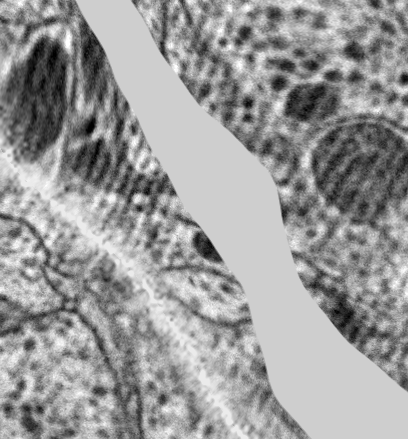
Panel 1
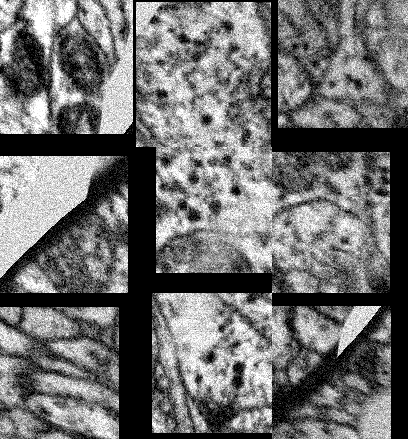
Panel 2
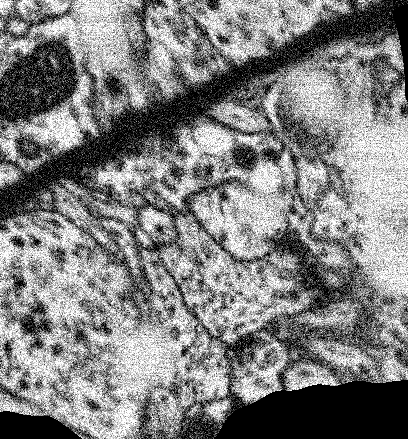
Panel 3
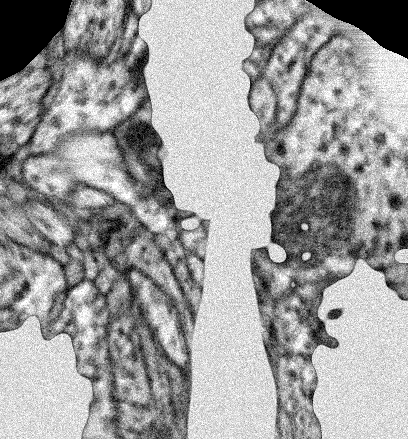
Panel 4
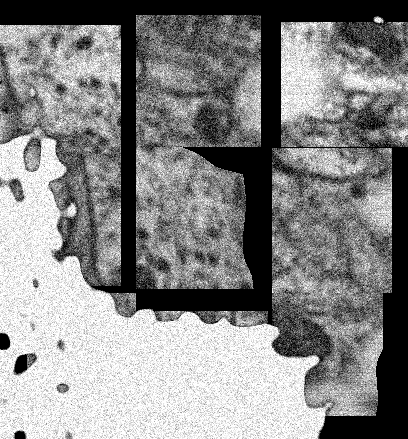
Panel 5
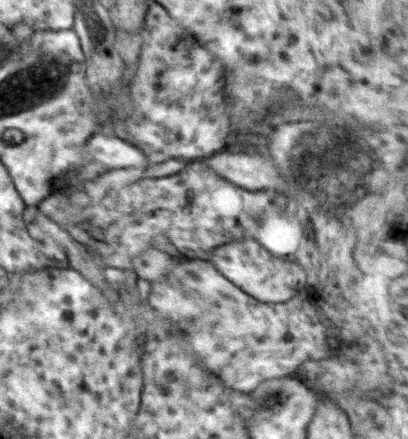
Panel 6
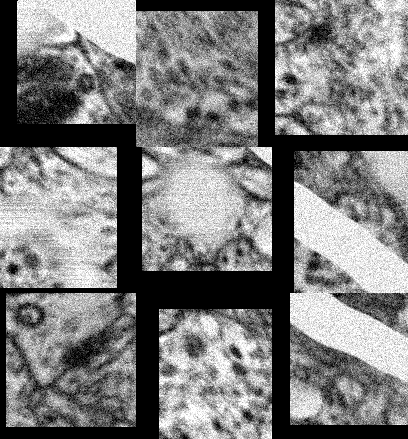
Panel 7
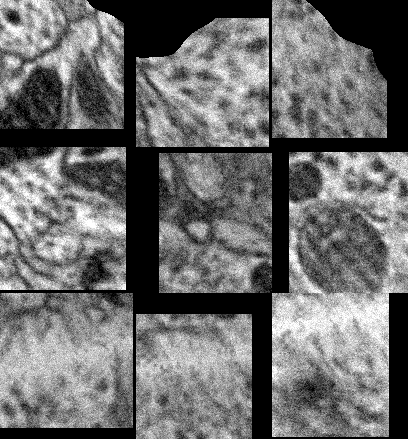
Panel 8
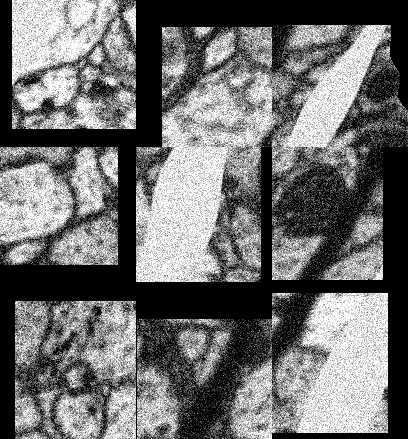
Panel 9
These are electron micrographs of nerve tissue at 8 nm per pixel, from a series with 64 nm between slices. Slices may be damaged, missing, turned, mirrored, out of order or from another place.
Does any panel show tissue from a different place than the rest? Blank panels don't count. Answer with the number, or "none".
9

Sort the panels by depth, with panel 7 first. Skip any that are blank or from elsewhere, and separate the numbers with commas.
7, 6, 3, 1, 8, 5, 2, 4

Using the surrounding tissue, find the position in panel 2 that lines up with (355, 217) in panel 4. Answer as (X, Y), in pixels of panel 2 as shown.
(110, 217)

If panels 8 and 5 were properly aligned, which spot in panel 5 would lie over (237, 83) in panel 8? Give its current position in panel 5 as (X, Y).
(70, 73)

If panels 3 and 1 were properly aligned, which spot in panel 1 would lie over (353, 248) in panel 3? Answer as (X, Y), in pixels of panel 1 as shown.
(387, 302)

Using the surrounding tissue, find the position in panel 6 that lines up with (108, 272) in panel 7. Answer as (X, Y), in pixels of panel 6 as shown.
(250, 400)

